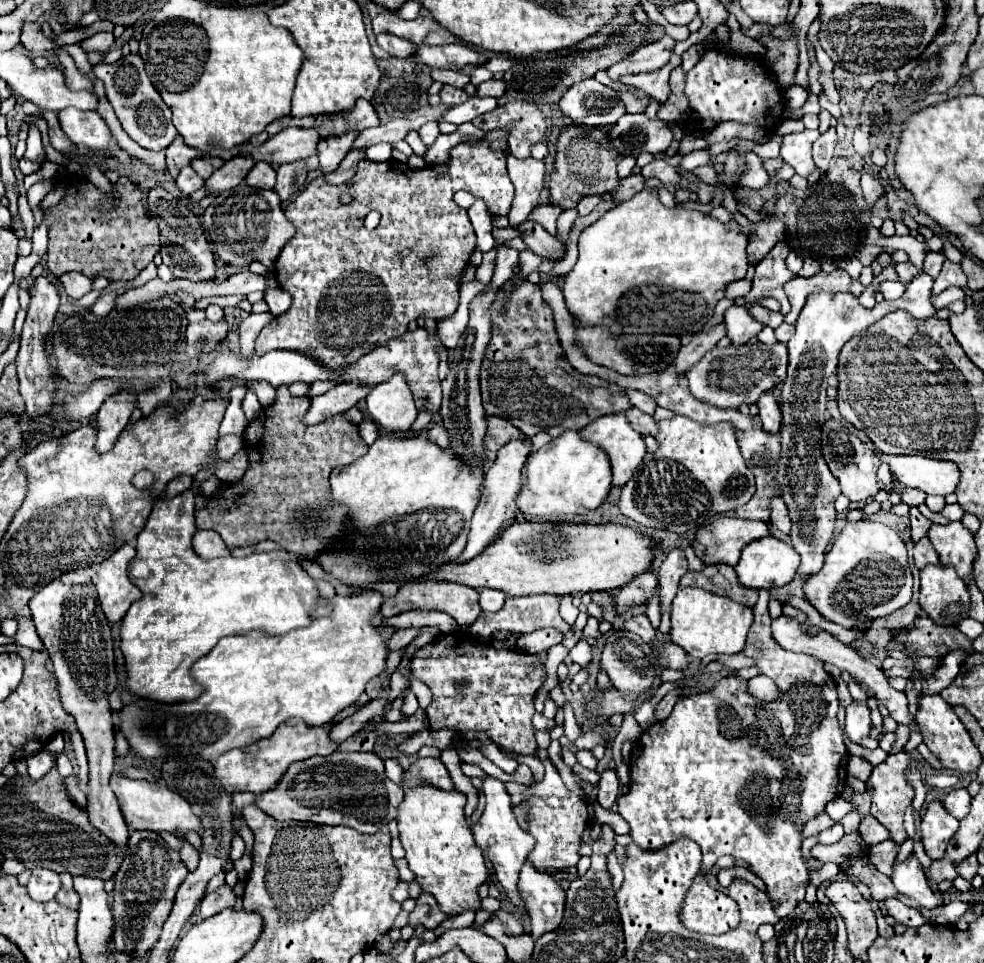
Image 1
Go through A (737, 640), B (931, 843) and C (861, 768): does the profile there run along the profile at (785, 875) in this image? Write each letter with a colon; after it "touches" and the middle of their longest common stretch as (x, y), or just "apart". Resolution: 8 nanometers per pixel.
A: touches (749, 630)
B: apart
C: touches (846, 766)

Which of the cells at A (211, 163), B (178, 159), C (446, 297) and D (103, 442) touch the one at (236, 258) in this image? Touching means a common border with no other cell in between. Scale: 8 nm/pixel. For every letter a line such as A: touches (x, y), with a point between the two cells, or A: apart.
A: apart
B: apart
C: touches (289, 240)
D: apart

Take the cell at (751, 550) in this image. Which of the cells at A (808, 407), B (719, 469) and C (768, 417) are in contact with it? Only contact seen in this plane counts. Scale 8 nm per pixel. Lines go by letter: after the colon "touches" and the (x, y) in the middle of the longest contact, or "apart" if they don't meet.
A: touches (799, 557)
B: apart
C: apart

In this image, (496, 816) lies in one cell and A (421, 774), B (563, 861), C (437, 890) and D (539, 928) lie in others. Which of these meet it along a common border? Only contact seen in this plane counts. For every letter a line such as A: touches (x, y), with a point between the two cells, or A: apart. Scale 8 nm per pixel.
A: apart
B: touches (527, 833)
C: touches (475, 840)
D: touches (519, 888)

